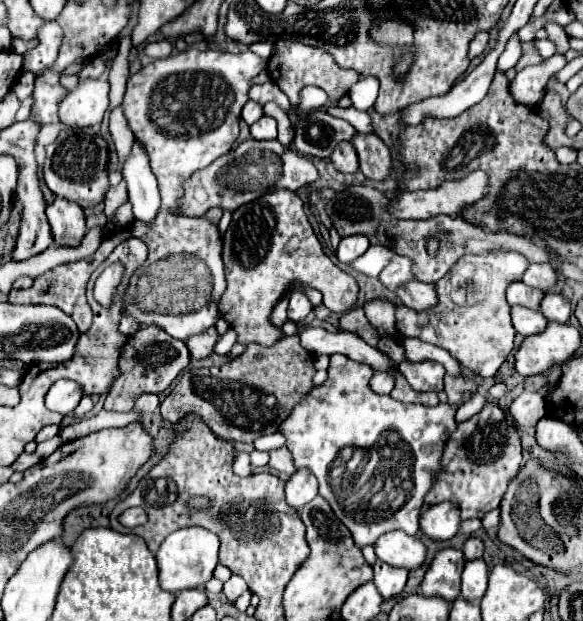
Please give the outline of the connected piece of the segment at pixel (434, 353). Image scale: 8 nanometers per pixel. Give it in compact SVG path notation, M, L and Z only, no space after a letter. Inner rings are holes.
M409 337L397 339L397 341L405 349L405 357L411 363L435 361L435 363L441 363L447 369L447 373L451 373L451 375L457 375L461 371L459 363L445 349L441 349L437 345L429 345L425 341L421 341L421 339L409 339Z

